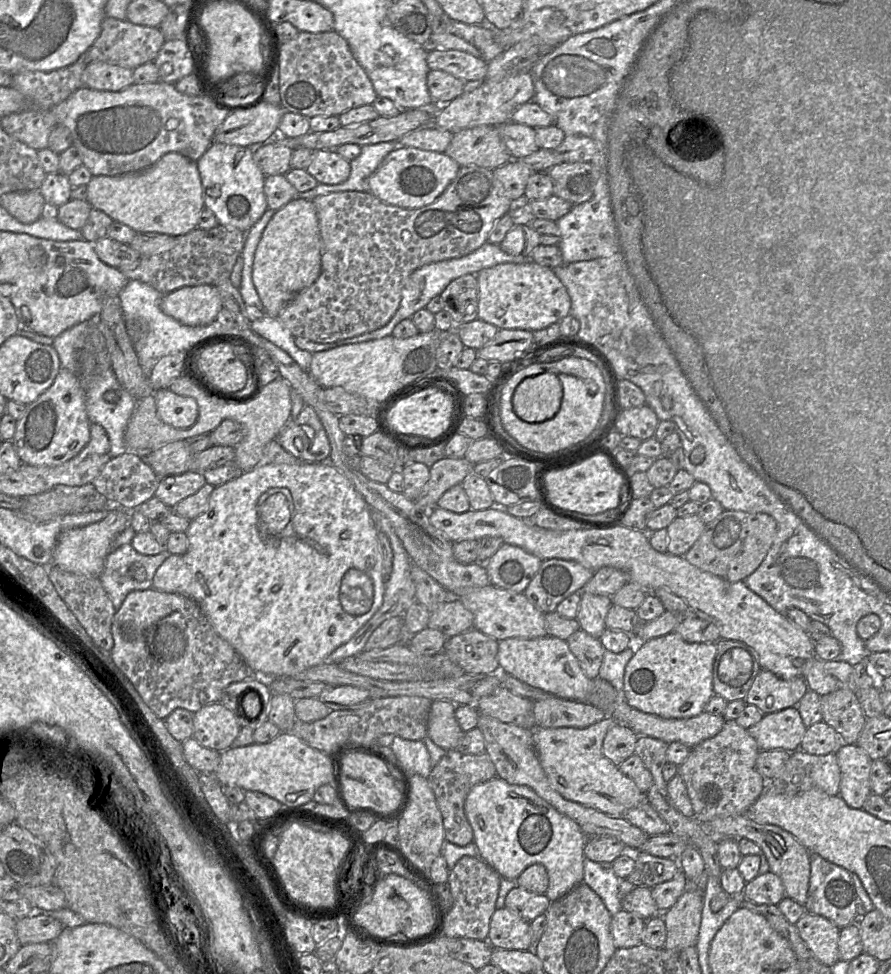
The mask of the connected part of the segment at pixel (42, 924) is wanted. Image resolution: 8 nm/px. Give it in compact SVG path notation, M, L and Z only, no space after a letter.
M44 914L27 916L16 922L16 934L22 945L52 943L63 929L59 920Z

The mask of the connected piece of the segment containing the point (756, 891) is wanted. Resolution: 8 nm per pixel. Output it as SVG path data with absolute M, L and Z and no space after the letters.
M768 871L746 882L743 898L760 905L778 905L785 897L785 889L781 879Z

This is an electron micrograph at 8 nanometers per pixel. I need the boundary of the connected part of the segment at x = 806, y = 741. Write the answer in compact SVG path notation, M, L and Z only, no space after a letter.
M823 720L807 728L800 749L812 755L837 753L844 742L839 733Z

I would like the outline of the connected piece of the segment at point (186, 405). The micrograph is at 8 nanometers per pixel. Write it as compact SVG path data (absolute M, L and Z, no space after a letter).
M170 389L154 391L158 417L166 424L178 428L188 429L198 419L198 405L194 398L182 396Z

